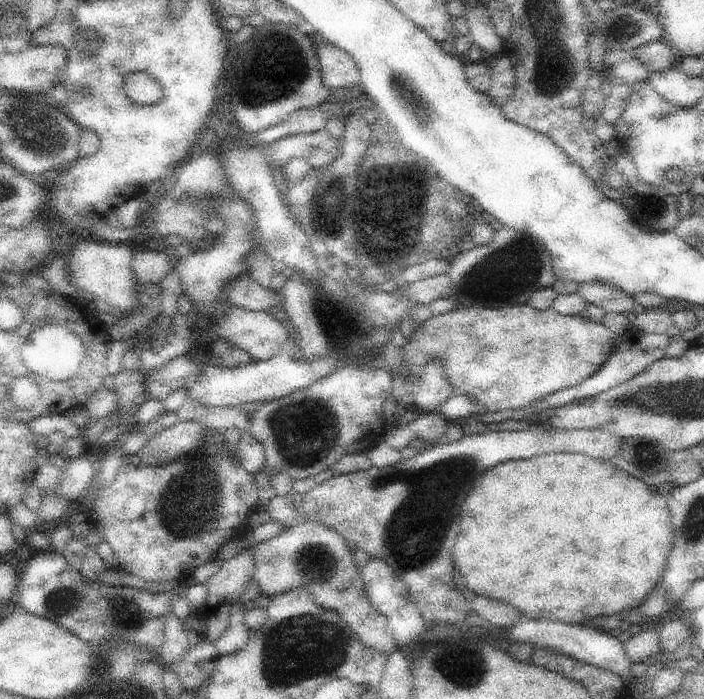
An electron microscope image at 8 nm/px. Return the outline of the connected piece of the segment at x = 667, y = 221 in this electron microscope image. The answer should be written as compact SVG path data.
M615 164L607 168L603 174L603 182L615 190L621 190L625 200L619 200L625 210L629 210L629 218L633 224L639 224L643 230L653 230L653 232L673 232L673 228L679 224L679 212L677 212L677 196L671 196L665 188L655 188L639 180L633 188L627 184L627 178L621 176L615 170Z

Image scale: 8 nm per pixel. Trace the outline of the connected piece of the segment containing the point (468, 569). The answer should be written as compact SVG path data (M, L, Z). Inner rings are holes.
M555 452L555 454L541 454L531 460L509 460L497 464L483 472L477 482L473 484L469 496L465 496L459 514L459 534L453 546L453 564L455 570L463 576L465 588L475 592L475 596L485 596L505 604L515 606L527 620L549 620L549 622L565 622L565 624L589 624L595 616L611 616L611 614L627 614L631 608L637 608L647 594L661 582L665 574L667 558L673 546L673 526L669 524L671 512L667 506L667 498L659 496L655 488L647 486L643 480L629 476L613 466L613 462L603 462L591 458L587 454L569 454L569 452Z

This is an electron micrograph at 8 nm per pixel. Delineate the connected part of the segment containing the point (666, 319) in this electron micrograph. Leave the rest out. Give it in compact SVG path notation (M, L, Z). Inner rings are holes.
M663 308L657 310L637 310L631 316L633 330L643 330L645 334L665 334L669 338L677 336L681 330L673 322L673 314L665 312Z

